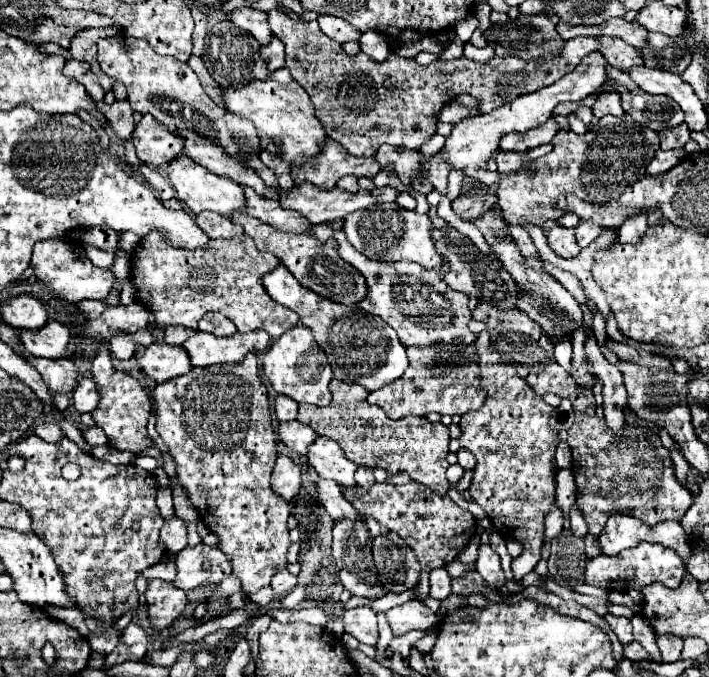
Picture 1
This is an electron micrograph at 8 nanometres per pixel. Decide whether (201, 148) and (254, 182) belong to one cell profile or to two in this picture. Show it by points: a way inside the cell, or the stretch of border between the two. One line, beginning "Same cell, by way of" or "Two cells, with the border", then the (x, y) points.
Same cell, by way of (226, 165)

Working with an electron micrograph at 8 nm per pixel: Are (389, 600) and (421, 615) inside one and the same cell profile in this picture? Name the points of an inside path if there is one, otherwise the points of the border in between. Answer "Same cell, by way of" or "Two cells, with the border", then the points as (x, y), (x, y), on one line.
Two cells, with the border (385, 612), (389, 611), (389, 609), (393, 609), (393, 607), (403, 605), (403, 603), (407, 603), (407, 601), (415, 600)

